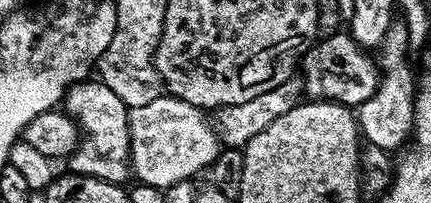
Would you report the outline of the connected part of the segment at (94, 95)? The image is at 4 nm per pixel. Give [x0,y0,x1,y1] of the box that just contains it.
[63,78,131,185]

